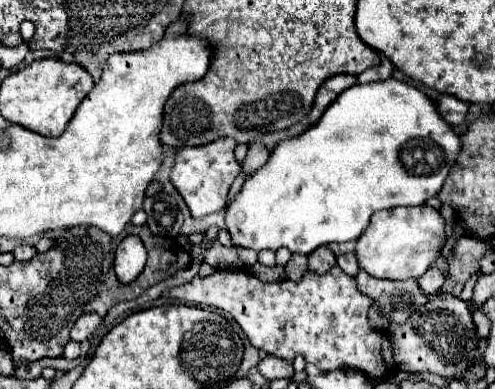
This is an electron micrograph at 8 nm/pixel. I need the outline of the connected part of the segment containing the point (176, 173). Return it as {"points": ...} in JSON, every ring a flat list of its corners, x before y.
{"points":[[218,138,216,142,204,146,180,148,170,180,186,200,194,218,202,218,206,214,220,212,226,208,228,190,240,172,240,164,234,158,234,148,236,148,236,140,230,138]]}

